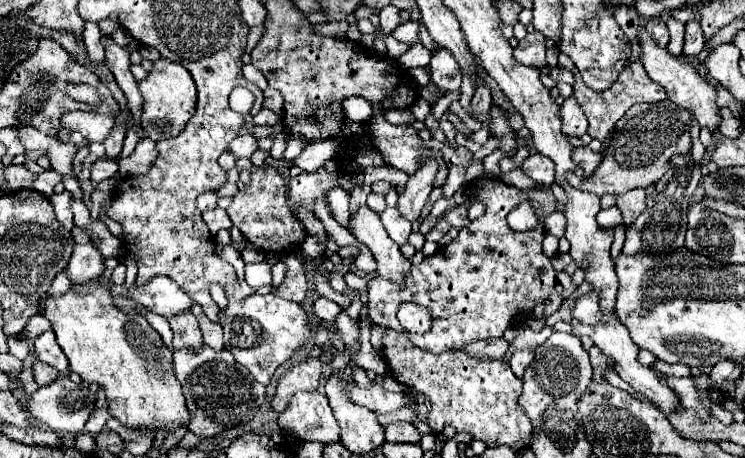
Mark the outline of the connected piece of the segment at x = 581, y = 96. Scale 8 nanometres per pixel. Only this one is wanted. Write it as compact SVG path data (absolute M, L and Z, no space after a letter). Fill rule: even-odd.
M560 53L558 63L560 63L560 67L566 67L566 69L570 69L574 73L574 79L576 81L574 81L574 93L572 93L572 97L578 101L578 105L582 107L582 111L584 111L584 115L588 119L588 135L592 139L598 139L598 141L602 141L610 133L610 129L616 125L616 121L632 105L646 103L646 101L650 101L650 103L652 101L664 101L668 97L666 91L664 91L664 87L660 87L658 83L652 83L652 79L648 79L648 75L646 75L646 71L644 71L644 67L640 63L640 57L634 57L634 55L628 59L624 71L616 79L616 83L610 89L604 89L604 91L592 91L590 87L586 87L586 83L582 81L582 75L578 71L578 67L572 63L572 59L568 55Z

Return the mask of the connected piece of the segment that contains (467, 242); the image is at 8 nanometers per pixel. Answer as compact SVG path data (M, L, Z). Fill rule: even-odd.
M478 179L468 185L466 195L472 201L484 203L486 211L482 217L462 227L458 237L448 243L442 251L412 265L404 285L396 285L380 275L368 281L368 317L372 323L404 331L396 319L398 305L402 301L412 301L428 307L432 311L432 327L424 335L408 335L408 339L432 353L444 353L454 349L464 349L468 343L488 337L502 337L504 331L516 321L532 311L538 301L546 301L550 293L568 299L576 285L568 273L560 273L552 267L550 257L542 251L542 241L546 235L544 219L558 211L556 197L550 189L516 189L508 187L496 179ZM522 201L530 201L538 225L526 233L516 233L506 225L506 215L516 209Z

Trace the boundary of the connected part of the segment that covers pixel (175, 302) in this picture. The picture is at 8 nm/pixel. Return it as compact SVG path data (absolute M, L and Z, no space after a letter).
M156 275L144 285L136 285L136 283L130 287L112 285L112 293L124 295L136 301L138 305L146 307L150 313L158 313L164 317L186 311L192 305L192 299L188 299L188 295L172 279L166 279L164 275Z

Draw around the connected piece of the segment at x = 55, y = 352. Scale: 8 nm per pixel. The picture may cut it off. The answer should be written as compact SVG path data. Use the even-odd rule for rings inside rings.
M54 331L42 333L42 335L34 341L34 349L36 349L36 355L38 355L40 361L48 363L50 367L58 369L60 373L68 371L68 359L66 359L66 355L62 353L60 345L56 343Z

